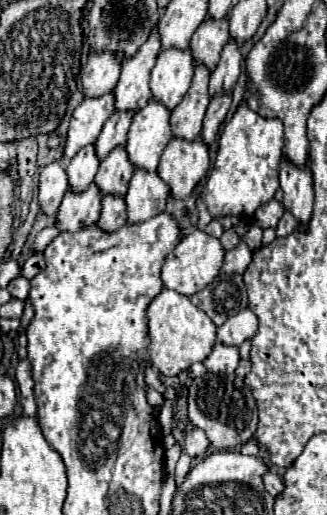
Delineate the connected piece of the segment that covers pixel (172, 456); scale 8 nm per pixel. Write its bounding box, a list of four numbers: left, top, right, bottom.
[164,443,182,474]

